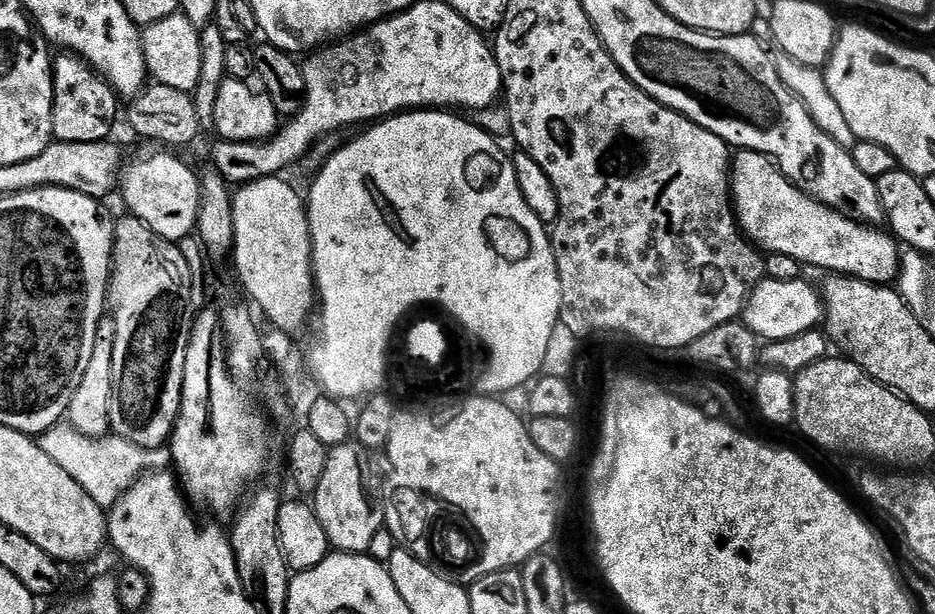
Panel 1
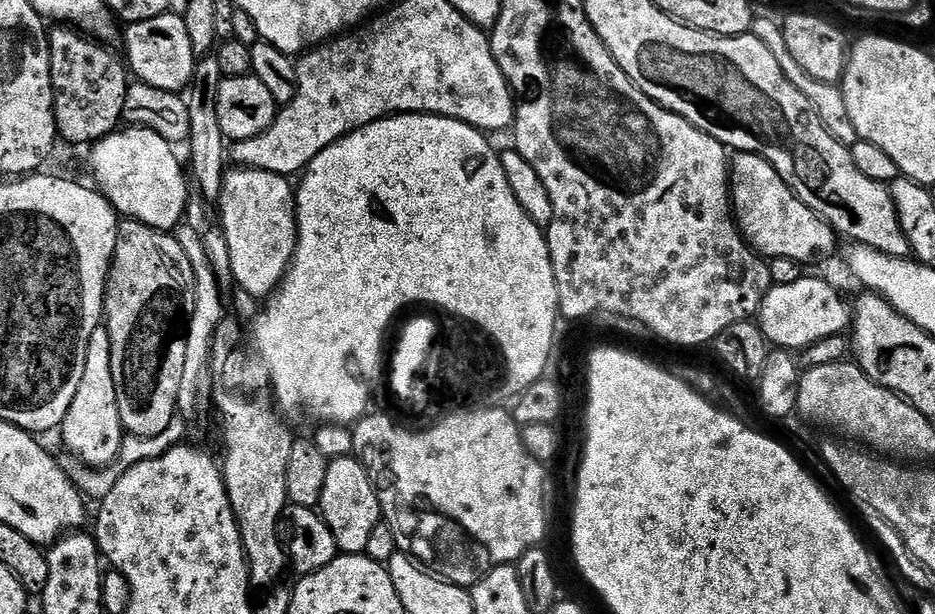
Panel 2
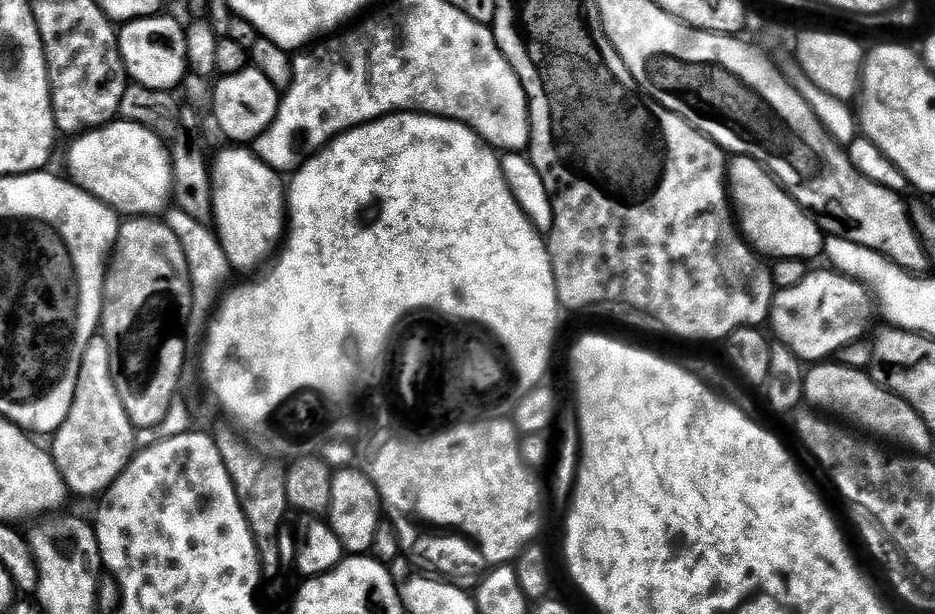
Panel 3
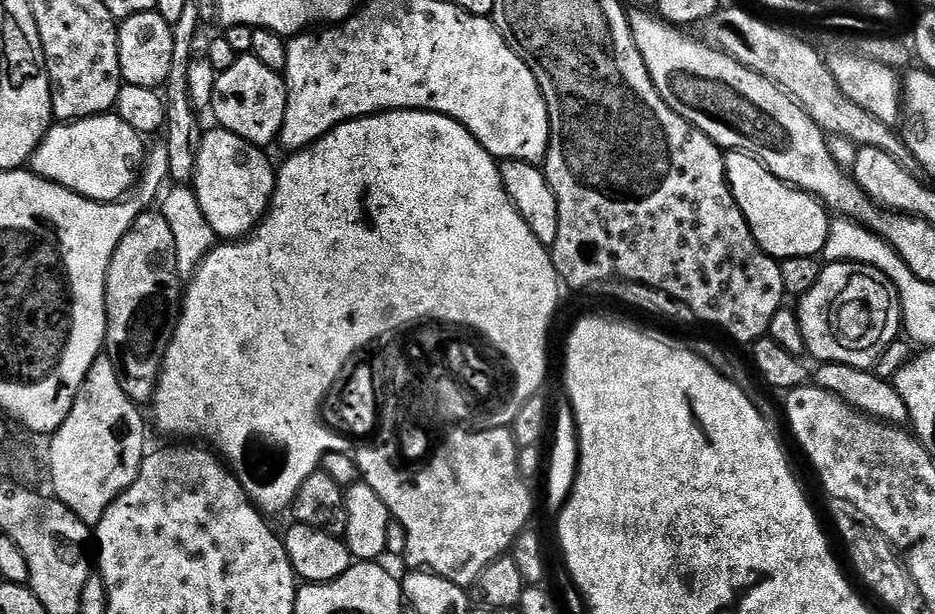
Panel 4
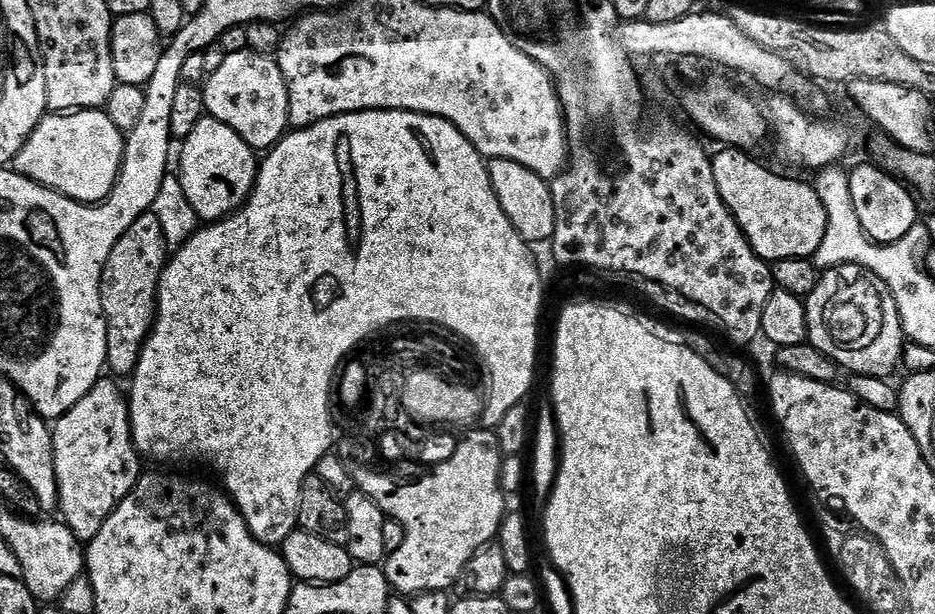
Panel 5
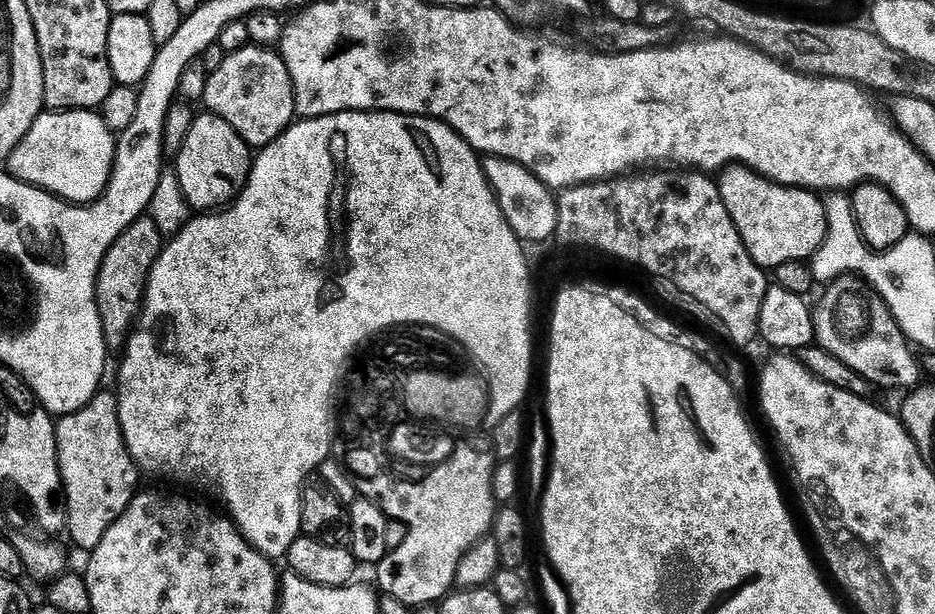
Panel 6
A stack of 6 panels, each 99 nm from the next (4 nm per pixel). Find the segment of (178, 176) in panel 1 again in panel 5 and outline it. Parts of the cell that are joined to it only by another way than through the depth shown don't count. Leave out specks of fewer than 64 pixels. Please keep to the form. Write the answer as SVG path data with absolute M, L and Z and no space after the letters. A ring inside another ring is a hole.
M89 110L87 112L70 112L67 114L48 114L33 130L30 138L22 146L14 161L15 171L27 176L43 188L52 188L72 200L82 204L99 204L111 194L120 176L120 165L124 162L125 133L114 122L110 122L107 111Z

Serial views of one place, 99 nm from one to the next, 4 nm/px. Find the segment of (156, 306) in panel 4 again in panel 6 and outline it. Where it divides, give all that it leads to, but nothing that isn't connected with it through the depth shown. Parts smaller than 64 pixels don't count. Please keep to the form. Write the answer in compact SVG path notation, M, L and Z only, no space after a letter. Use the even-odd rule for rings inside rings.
M145 214L112 243L110 250L106 250L96 275L96 305L102 322L102 334L109 349L123 349L142 311L148 279L165 243L165 237L160 235L158 226L154 226L151 215Z

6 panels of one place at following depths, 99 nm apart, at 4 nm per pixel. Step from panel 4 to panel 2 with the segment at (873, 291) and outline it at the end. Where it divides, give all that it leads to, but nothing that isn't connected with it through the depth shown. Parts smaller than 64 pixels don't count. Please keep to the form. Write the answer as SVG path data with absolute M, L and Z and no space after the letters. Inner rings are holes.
M804 274L790 286L778 284L769 288L760 304L758 323L769 345L780 350L805 350L820 340L841 335L851 325L853 315L849 301L847 304L840 297L834 285Z

